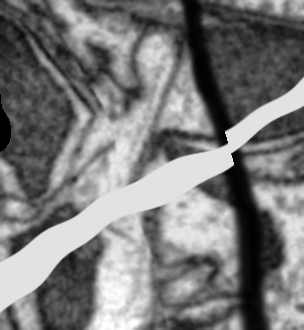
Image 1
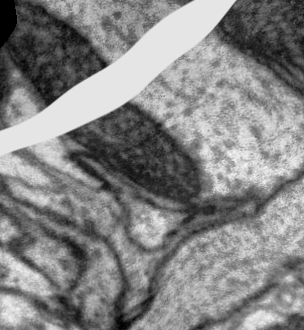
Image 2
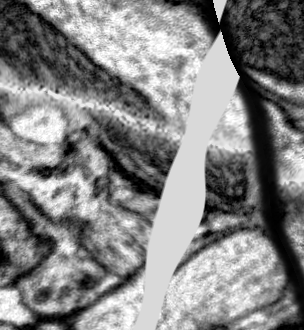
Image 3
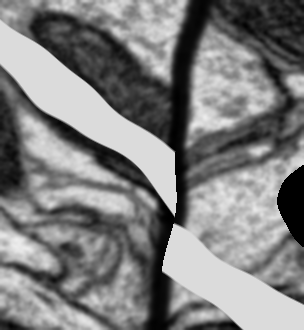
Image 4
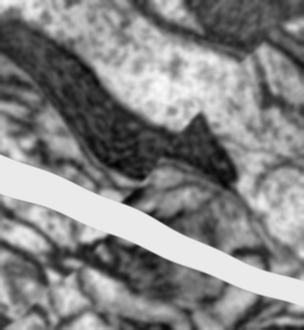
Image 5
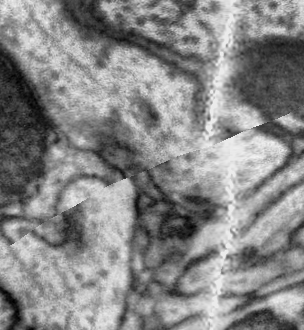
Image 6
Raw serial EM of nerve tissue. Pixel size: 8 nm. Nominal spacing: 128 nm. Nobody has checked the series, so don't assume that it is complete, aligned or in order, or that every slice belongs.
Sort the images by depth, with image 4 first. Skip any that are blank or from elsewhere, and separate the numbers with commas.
4, 2, 3, 5, 6, 1

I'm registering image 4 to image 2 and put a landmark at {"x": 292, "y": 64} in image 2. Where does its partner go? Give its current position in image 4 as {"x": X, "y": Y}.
{"x": 274, "y": 49}

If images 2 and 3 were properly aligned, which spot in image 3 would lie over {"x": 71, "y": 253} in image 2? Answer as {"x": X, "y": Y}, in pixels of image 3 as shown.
{"x": 66, "y": 226}

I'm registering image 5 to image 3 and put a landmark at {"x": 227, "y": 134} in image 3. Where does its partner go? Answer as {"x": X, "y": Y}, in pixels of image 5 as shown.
{"x": 219, "y": 106}

